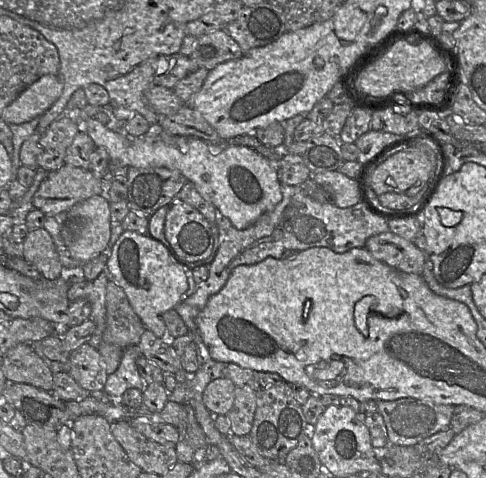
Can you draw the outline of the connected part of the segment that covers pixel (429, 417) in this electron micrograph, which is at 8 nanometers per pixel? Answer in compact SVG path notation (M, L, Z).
M401 398L394 401L376 401L377 412L383 417L387 428L388 443L398 446L415 446L424 439L446 429L449 429L455 406L441 405L433 403L429 400L421 400L414 398Z

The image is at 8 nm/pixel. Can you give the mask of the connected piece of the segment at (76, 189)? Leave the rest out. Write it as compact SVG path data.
M63 165L60 169L48 172L32 199L33 208L45 215L62 216L73 205L104 192L105 181L96 178L90 170Z

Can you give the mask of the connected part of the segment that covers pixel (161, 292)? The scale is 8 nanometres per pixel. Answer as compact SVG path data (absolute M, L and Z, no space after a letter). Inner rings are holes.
M130 230L119 236L106 262L109 280L114 281L123 290L144 327L167 345L171 345L174 339L167 333L162 314L175 309L183 301L183 294L188 289L183 268L183 265L170 256L168 249L161 242L148 234L142 235Z

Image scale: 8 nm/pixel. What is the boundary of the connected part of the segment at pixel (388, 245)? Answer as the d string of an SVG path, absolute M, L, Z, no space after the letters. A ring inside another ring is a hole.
M391 231L371 236L364 247L375 259L398 271L421 275L424 270L426 254L413 241Z

